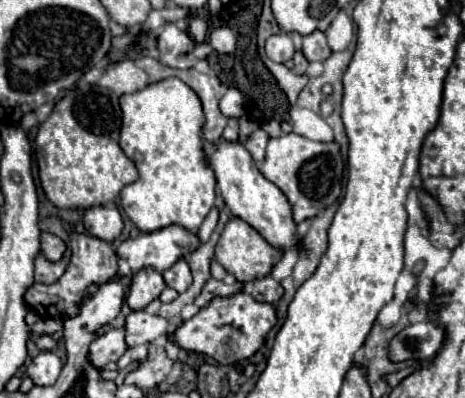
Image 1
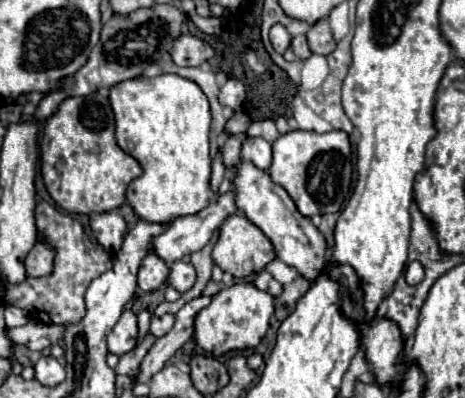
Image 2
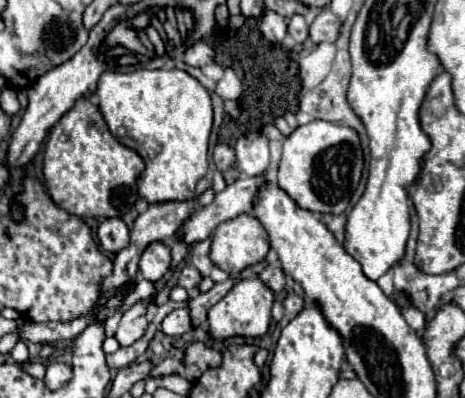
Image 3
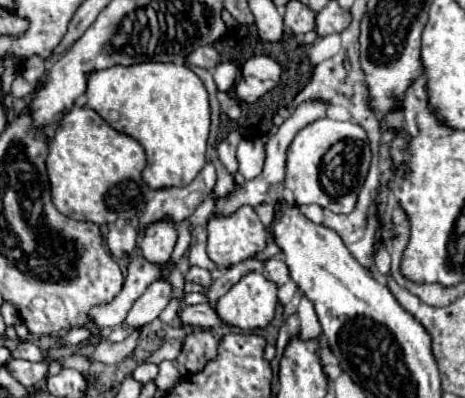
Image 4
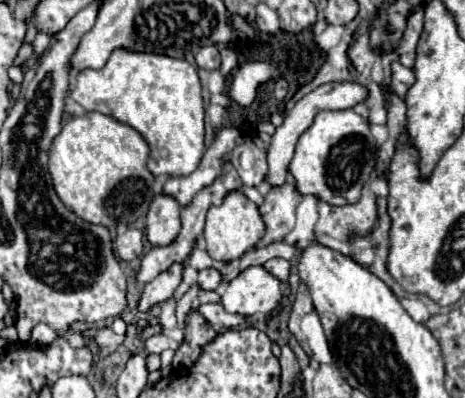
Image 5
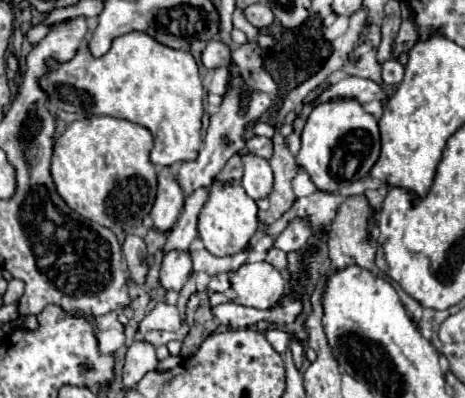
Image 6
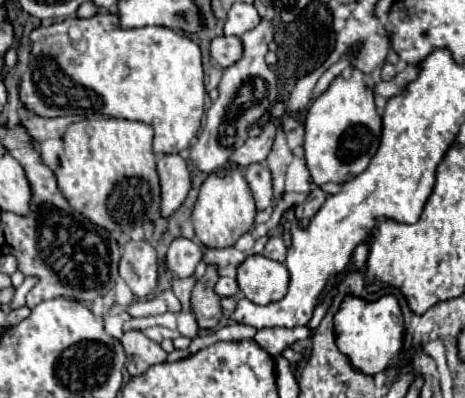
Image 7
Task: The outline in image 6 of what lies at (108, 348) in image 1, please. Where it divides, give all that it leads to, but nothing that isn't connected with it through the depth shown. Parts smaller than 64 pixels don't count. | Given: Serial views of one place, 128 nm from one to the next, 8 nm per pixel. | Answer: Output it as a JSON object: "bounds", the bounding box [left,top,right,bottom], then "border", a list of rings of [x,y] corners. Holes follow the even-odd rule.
{"bounds":[160,250,192,290],"border":[[[182,250],[166,252],[160,268],[160,284],[166,290],[182,290],[190,274],[192,274],[190,252],[182,252]]]}

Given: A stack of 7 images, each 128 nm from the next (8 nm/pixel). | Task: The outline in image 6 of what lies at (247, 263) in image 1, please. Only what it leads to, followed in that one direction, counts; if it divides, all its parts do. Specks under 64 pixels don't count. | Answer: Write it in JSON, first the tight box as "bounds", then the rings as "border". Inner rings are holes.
{"bounds":[198,180,258,256],"border":[[[238,180],[232,182],[212,182],[208,188],[208,200],[198,216],[198,236],[206,250],[214,256],[230,256],[244,250],[258,226],[256,202],[244,192]]]}

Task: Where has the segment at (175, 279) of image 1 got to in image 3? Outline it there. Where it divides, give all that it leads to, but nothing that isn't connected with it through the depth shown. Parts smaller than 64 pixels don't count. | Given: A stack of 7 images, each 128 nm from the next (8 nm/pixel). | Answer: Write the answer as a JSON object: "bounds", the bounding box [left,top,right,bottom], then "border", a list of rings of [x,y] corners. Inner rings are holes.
{"bounds":[178,264,202,290],"border":[[[188,264],[188,266],[182,270],[178,284],[180,284],[182,288],[186,288],[186,290],[194,290],[194,288],[200,284],[200,280],[202,280],[202,274]]]}

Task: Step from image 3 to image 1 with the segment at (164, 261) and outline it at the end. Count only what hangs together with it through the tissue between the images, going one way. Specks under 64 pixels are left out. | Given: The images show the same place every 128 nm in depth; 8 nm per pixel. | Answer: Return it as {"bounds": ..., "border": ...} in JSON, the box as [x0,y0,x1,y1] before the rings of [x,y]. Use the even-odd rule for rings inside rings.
{"bounds":[126,268,166,310],"border":[[[142,268],[132,276],[132,286],[130,286],[130,294],[128,294],[126,302],[132,310],[142,310],[154,298],[158,298],[164,288],[166,288],[166,284],[164,284],[162,272],[158,272],[154,268]]]}

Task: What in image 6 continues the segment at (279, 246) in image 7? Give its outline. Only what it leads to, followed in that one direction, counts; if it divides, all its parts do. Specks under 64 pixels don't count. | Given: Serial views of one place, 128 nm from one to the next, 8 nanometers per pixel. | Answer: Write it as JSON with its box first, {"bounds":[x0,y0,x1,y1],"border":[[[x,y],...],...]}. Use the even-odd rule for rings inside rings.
{"bounds":[266,248,288,272],"border":[[[270,248],[266,254],[266,262],[272,264],[274,268],[278,268],[280,272],[286,272],[288,268],[288,260],[286,260],[286,252],[282,252],[280,248]]]}

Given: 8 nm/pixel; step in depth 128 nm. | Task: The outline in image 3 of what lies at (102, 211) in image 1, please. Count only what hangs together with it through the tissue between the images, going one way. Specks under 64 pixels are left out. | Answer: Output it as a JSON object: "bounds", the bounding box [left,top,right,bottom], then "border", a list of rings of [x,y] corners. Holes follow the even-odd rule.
{"bounds":[98,218,130,252],"border":[[[106,218],[100,222],[98,240],[106,252],[120,252],[130,244],[130,230],[122,218]]]}

